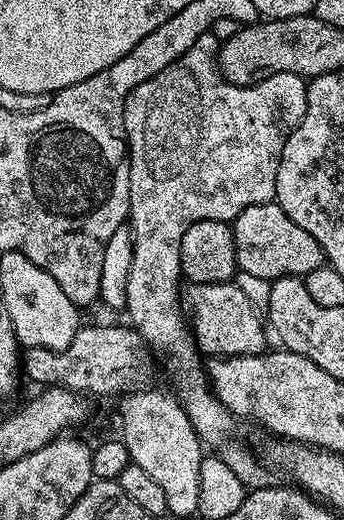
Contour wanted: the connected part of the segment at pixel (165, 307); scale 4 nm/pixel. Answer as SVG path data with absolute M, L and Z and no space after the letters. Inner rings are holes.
M210 33L201 36L189 52L173 60L169 68L161 68L157 76L142 82L127 98L123 127L127 133L133 265L129 267L125 314L131 317L130 325L142 336L144 343L156 351L159 349L167 357L175 376L174 393L185 408L200 442L208 447L219 446L217 456L220 460L233 468L237 480L241 480L248 491L253 491L272 485L273 474L260 459L260 463L255 459L249 447L231 439L237 419L211 390L199 348L195 345L195 335L185 317L181 286L179 290L179 282L183 278L181 236L185 236L185 228L189 228L189 224L197 224L197 220L234 220L245 208L253 208L253 204L265 204L275 198L281 148L285 148L285 140L289 140L303 119L307 107L307 82L293 72L277 72L277 76L269 76L251 86L228 82L217 65L220 45Z

